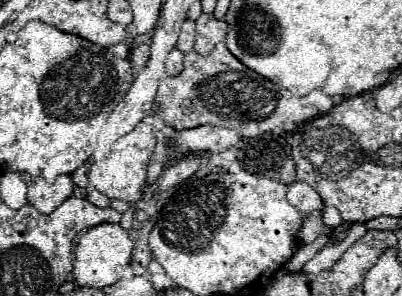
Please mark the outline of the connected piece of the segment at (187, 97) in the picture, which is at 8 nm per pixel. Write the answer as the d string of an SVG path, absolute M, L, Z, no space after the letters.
M218 44L216 50L208 56L188 52L184 56L182 74L162 78L156 100L166 126L186 130L196 128L200 124L218 124L234 128L244 138L262 134L262 132L248 132L248 124L284 124L294 130L298 124L330 112L336 104L322 90L312 90L308 96L300 98L292 96L286 88L278 88L278 84L246 68L238 58L230 54L230 50L224 44Z

